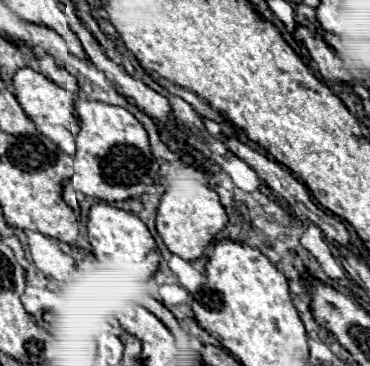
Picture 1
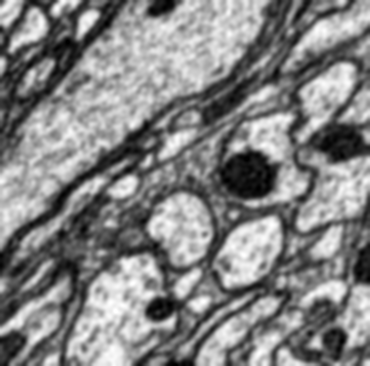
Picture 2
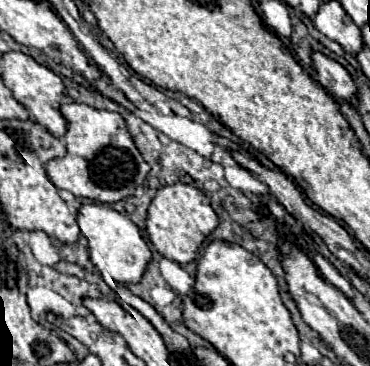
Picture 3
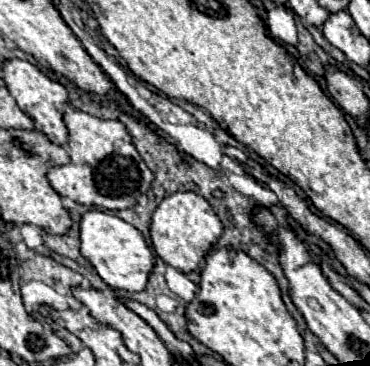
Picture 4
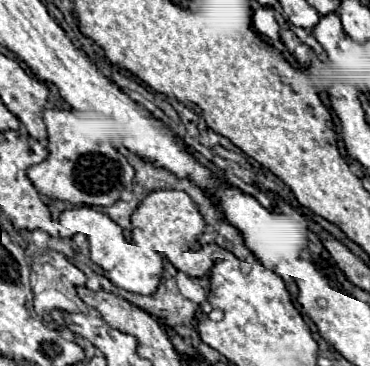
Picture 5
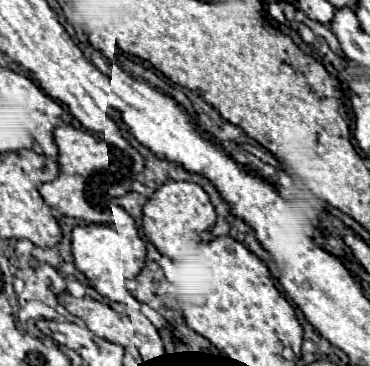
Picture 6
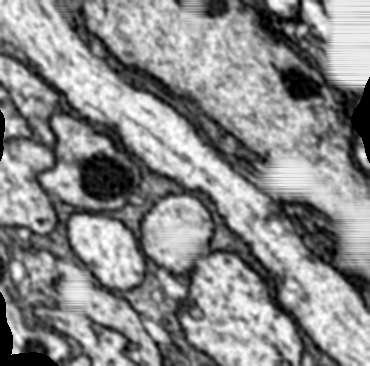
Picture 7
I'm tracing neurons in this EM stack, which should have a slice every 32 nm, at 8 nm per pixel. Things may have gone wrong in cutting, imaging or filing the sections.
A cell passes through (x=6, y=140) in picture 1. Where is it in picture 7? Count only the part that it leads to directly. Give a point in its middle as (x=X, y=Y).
(x=7, y=171)

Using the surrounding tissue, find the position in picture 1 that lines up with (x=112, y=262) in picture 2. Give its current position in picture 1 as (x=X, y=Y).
(x=257, y=253)

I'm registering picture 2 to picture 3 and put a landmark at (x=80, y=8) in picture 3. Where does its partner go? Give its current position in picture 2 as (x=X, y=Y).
(x=283, y=16)

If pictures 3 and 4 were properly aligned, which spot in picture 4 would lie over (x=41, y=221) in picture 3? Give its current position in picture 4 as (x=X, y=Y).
(x=35, y=213)

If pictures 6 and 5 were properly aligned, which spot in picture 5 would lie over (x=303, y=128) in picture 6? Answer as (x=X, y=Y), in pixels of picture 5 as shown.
(x=289, y=137)

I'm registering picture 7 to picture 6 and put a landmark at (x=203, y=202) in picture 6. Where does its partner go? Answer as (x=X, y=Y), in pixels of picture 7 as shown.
(x=203, y=215)

